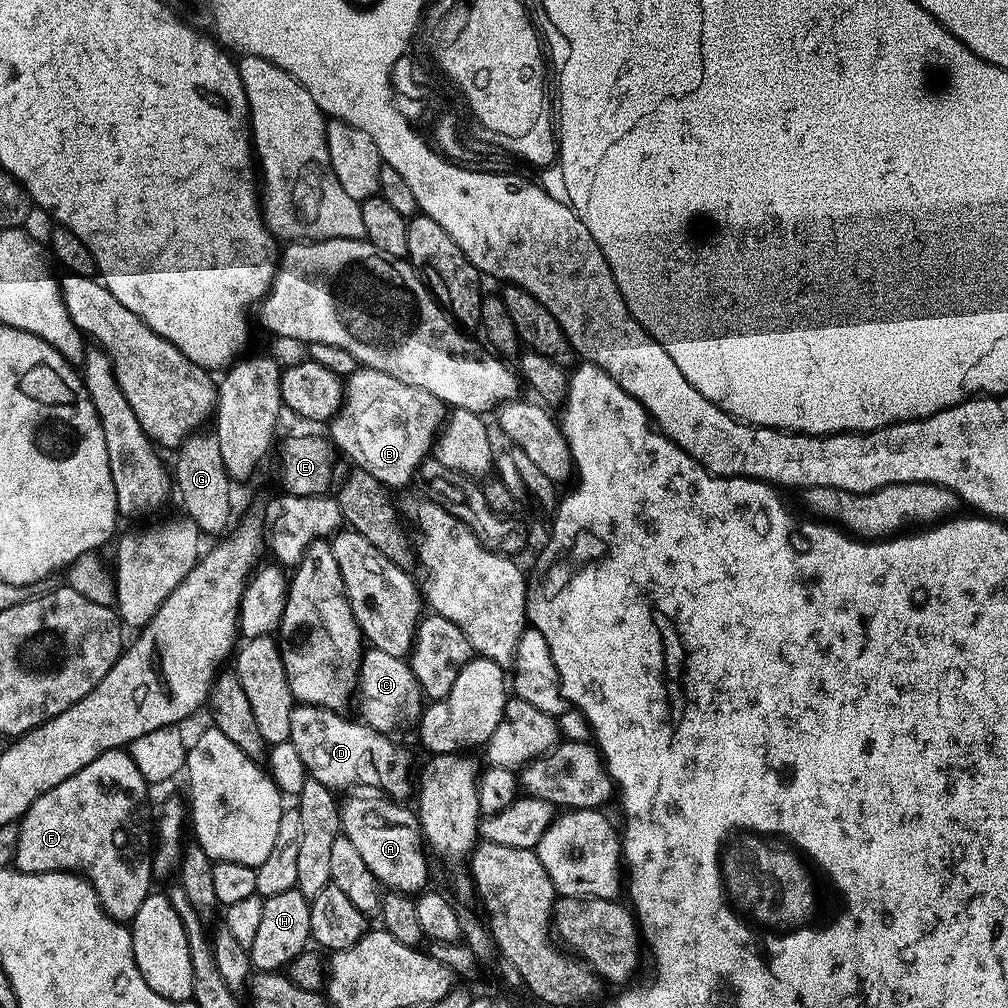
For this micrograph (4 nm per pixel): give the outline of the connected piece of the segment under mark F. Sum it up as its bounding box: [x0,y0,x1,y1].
[15,750,154,922]

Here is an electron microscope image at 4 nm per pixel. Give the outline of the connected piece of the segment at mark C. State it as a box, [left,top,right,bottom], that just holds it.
[358,647,422,734]

